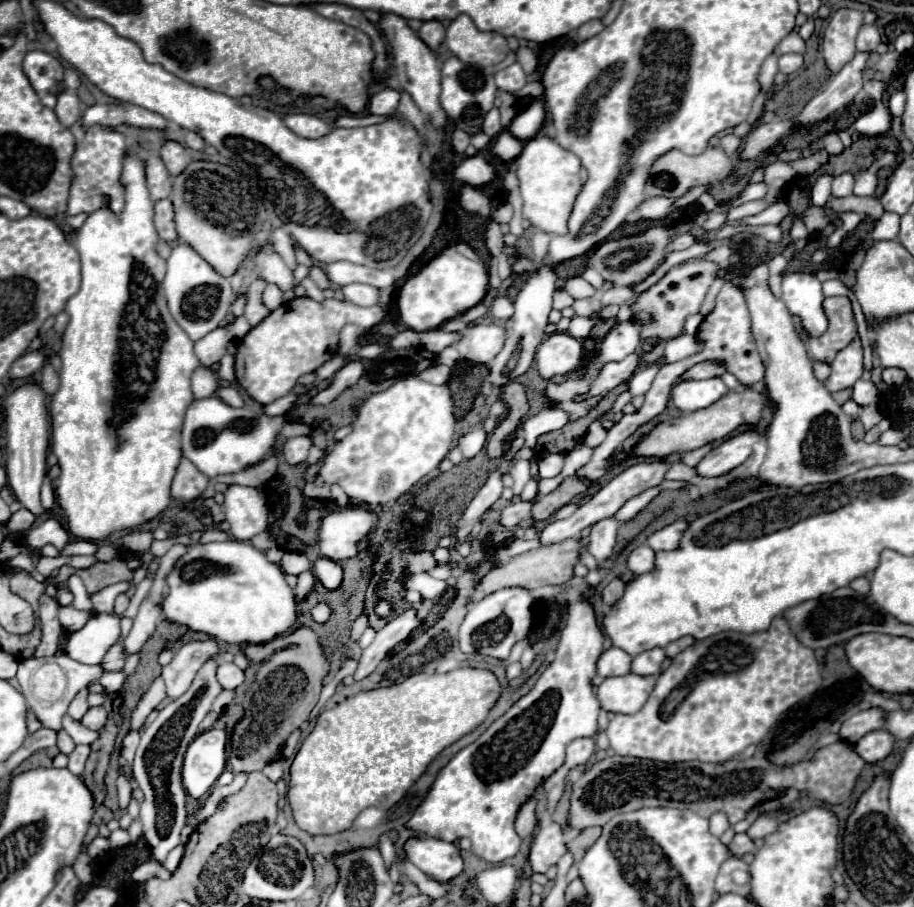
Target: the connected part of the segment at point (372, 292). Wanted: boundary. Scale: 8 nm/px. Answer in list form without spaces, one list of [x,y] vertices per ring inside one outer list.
[[[345,285],[341,287],[341,291],[343,291],[343,297],[353,305],[369,307],[379,301],[379,291],[371,285]]]

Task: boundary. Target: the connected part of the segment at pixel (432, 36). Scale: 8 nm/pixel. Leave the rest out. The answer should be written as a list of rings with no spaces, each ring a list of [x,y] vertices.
[[[437,19],[423,21],[423,25],[421,25],[421,29],[419,29],[419,37],[421,37],[433,51],[437,51],[439,43],[441,43],[443,37],[445,37],[445,27],[443,27],[443,23],[437,21]]]

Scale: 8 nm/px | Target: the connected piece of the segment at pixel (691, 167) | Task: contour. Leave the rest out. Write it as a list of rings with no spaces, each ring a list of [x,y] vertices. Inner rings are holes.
[[[713,137],[707,145],[707,149],[701,155],[685,155],[679,149],[671,149],[669,153],[657,157],[657,161],[651,167],[651,177],[645,185],[645,191],[649,197],[655,195],[667,195],[667,197],[681,197],[689,187],[705,185],[711,181],[721,181],[733,173],[733,161],[725,155],[725,151],[719,145],[719,137]]]

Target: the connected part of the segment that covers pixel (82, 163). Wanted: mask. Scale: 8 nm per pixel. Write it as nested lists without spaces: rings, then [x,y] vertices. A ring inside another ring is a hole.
[[[93,125],[85,131],[83,139],[77,141],[75,153],[71,159],[73,181],[69,187],[69,201],[67,201],[67,215],[79,213],[95,213],[97,209],[109,209],[113,213],[121,213],[125,205],[125,187],[121,185],[121,169],[123,161],[129,153],[127,139],[115,127],[107,125]]]

